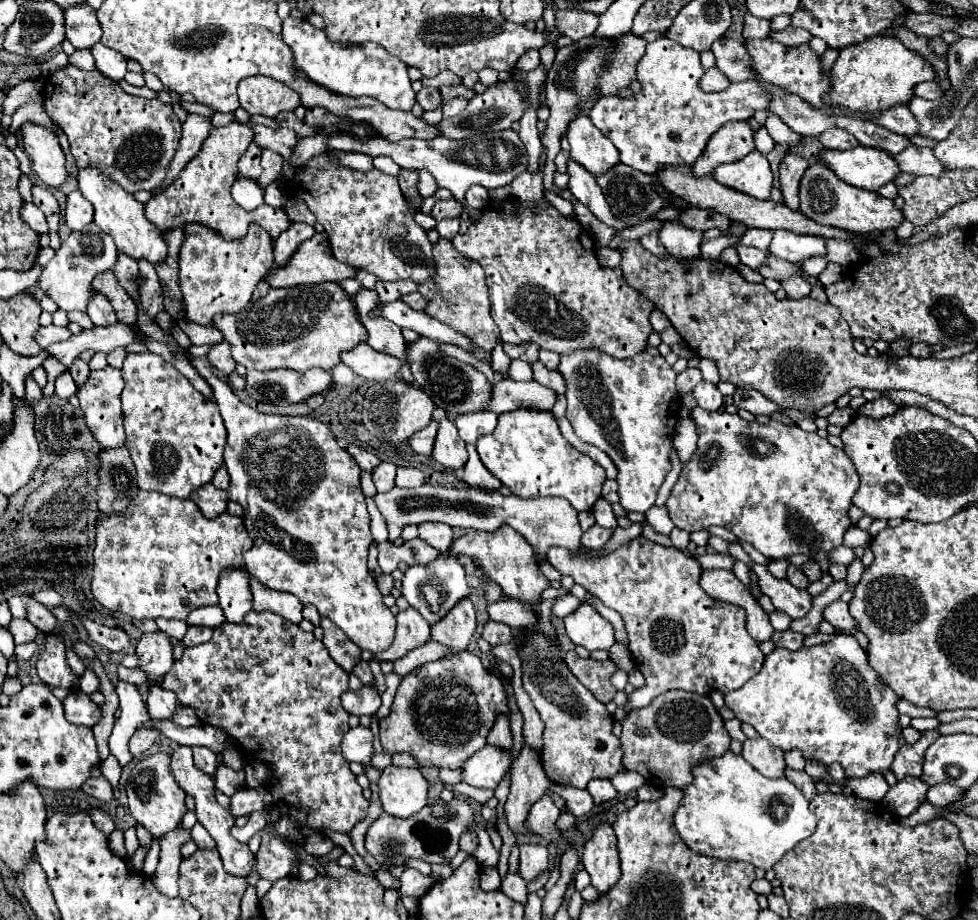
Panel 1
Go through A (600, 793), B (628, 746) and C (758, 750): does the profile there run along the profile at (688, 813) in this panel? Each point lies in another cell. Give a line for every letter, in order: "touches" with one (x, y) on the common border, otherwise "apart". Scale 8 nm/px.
A: apart
B: touches (698, 763)
C: touches (758, 770)

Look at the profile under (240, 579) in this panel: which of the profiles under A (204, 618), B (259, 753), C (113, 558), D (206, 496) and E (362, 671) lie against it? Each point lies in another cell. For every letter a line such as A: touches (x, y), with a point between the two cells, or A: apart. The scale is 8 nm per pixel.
A: touches (222, 612)
B: touches (241, 620)
C: touches (218, 579)
D: apart
E: apart

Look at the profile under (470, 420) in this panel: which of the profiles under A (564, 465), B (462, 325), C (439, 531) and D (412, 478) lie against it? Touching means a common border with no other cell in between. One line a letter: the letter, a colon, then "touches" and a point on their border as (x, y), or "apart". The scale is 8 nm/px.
A: touches (489, 432)
B: apart
C: apart
D: apart

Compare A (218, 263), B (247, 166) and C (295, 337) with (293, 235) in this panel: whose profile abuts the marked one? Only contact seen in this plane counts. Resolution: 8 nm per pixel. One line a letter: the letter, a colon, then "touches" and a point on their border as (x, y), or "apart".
A: touches (273, 255)
B: apart
C: apart

